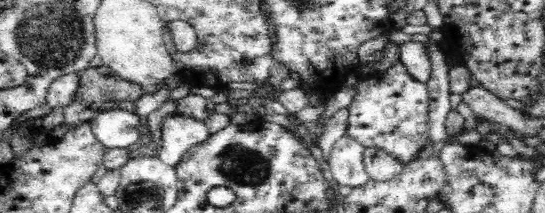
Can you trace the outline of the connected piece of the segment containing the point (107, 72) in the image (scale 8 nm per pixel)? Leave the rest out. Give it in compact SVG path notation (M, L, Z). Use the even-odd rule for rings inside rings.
M106 65L102 67L90 67L79 75L78 91L73 102L68 104L64 109L64 125L71 128L78 128L80 123L91 120L98 112L98 109L106 101L136 101L143 93L143 87L140 84L134 84L118 78Z

